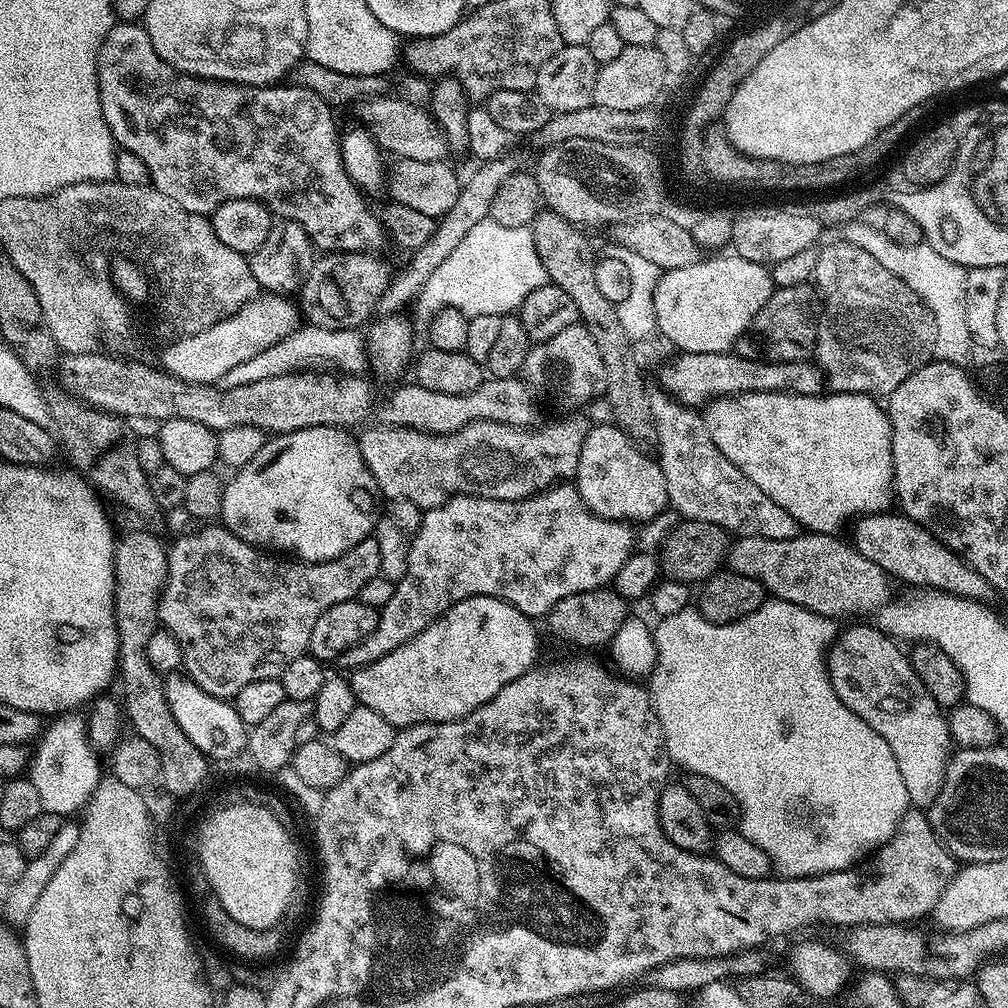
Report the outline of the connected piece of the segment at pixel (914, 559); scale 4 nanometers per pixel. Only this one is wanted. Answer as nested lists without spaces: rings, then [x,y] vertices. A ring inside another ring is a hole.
[[[896,510],[879,512],[873,516],[862,516],[855,521],[856,533],[850,537],[850,543],[862,558],[870,558],[876,566],[887,572],[893,581],[905,580],[908,584],[917,584],[920,590],[947,592],[949,596],[961,596],[967,600],[988,602],[994,596],[994,590],[982,574],[961,560],[938,538],[926,531],[918,522]]]

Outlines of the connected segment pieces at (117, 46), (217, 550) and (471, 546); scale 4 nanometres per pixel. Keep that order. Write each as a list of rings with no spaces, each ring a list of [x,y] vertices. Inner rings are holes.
[[[117,22],[106,34],[106,38],[100,47],[98,62],[98,90],[100,91],[100,105],[102,114],[106,118],[106,126],[112,132],[113,141],[123,151],[130,154],[138,154],[142,162],[146,164],[148,179],[151,187],[157,188],[166,198],[178,202],[182,210],[210,214],[222,202],[230,202],[238,198],[247,200],[257,200],[259,204],[265,204],[273,217],[281,221],[293,220],[302,230],[306,230],[308,237],[312,239],[313,249],[321,253],[329,252],[371,252],[375,253],[376,248],[386,244],[384,228],[380,224],[379,215],[375,211],[364,205],[365,193],[356,187],[356,184],[346,174],[346,166],[342,162],[342,150],[340,149],[341,133],[336,133],[336,120],[332,105],[328,104],[314,90],[299,88],[294,82],[277,82],[271,86],[253,86],[250,84],[224,84],[220,80],[203,80],[197,76],[191,76],[185,72],[180,72],[174,66],[170,66],[154,50],[154,46],[146,31],[136,22]]]
[[[216,522],[197,528],[197,532],[177,535],[168,548],[168,577],[160,595],[160,622],[182,646],[183,671],[206,694],[220,700],[235,698],[238,690],[250,682],[279,678],[294,658],[308,652],[310,633],[319,616],[326,614],[330,606],[338,606],[338,602],[357,599],[362,586],[380,575],[382,557],[375,535],[367,536],[358,546],[350,546],[338,558],[306,564],[265,554]]]
[[[572,482],[553,484],[544,492],[538,492],[534,496],[529,496],[526,500],[495,500],[485,496],[449,496],[446,503],[439,504],[437,508],[429,508],[421,515],[420,529],[410,546],[410,558],[406,562],[406,574],[396,584],[390,602],[386,602],[386,606],[379,609],[380,621],[374,630],[374,634],[367,636],[358,646],[350,646],[350,650],[343,652],[338,661],[339,667],[355,670],[370,662],[378,662],[378,658],[386,658],[386,654],[390,654],[390,650],[398,650],[406,642],[410,642],[415,636],[422,634],[422,630],[426,630],[426,626],[430,626],[442,614],[446,614],[446,610],[450,610],[453,604],[462,602],[471,596],[498,598],[506,601],[507,604],[512,604],[518,610],[522,610],[522,614],[527,616],[533,618],[547,617],[548,612],[554,606],[554,602],[562,602],[562,598],[570,598],[570,594],[609,587],[615,581],[618,570],[622,570],[626,558],[632,556],[636,547],[636,535],[637,533],[631,523],[623,520],[604,520],[602,517],[593,514],[582,502],[575,483]]]

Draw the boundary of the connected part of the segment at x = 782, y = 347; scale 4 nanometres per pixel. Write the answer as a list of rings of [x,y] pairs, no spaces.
[[[811,283],[777,287],[772,297],[754,314],[750,326],[736,340],[735,355],[747,360],[777,360],[794,362],[809,359],[816,350],[818,292]]]

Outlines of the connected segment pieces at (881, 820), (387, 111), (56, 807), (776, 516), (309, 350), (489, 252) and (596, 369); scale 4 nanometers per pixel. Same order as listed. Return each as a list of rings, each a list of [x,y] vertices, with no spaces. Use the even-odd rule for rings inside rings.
[[[768,598],[761,608],[754,610],[754,614],[736,620],[733,624],[712,624],[692,606],[678,610],[678,614],[663,617],[659,623],[660,625],[655,625],[654,628],[656,669],[650,677],[650,695],[658,714],[658,722],[664,731],[668,756],[672,759],[673,765],[680,767],[681,764],[686,770],[685,773],[714,778],[714,782],[726,786],[726,790],[734,794],[740,807],[739,832],[750,842],[754,842],[758,850],[766,850],[766,854],[772,860],[773,869],[781,877],[802,878],[821,876],[827,872],[841,872],[871,857],[880,845],[891,838],[893,829],[890,827],[890,820],[888,824],[887,818],[884,817],[888,800],[880,789],[880,776],[890,772],[886,738],[882,738],[878,730],[870,730],[870,726],[862,722],[862,718],[858,718],[854,710],[847,708],[838,698],[830,682],[826,653],[838,635],[835,619],[814,614],[794,602]]]
[[[395,95],[378,96],[375,100],[365,100],[359,105],[360,120],[365,124],[367,135],[376,139],[376,145],[385,153],[393,152],[393,157],[414,162],[434,162],[444,160],[449,155],[447,138],[436,124],[431,112],[408,100],[395,100]]]
[[[79,711],[63,713],[43,729],[38,743],[30,756],[26,769],[27,779],[38,789],[38,798],[44,811],[58,814],[61,818],[72,818],[87,805],[92,789],[100,783],[101,757],[92,751],[88,741],[88,722]]]
[[[667,392],[651,393],[652,417],[656,423],[655,451],[660,451],[658,463],[666,478],[668,503],[680,512],[685,520],[714,522],[733,537],[757,536],[789,540],[801,535],[802,526],[778,502],[766,498],[722,450],[714,446],[710,430],[699,411],[687,408],[672,399]]]
[[[301,326],[282,342],[270,346],[270,350],[254,354],[254,358],[246,358],[246,362],[241,362],[228,373],[222,374],[218,387],[221,390],[234,390],[236,386],[250,386],[250,382],[262,382],[262,378],[278,378],[287,372],[316,370],[321,366],[331,366],[344,374],[360,374],[365,371],[363,368],[366,368],[367,364],[366,340],[357,329]]]
[[[489,218],[472,227],[446,262],[430,274],[426,286],[416,295],[414,320],[417,325],[427,326],[443,308],[453,308],[469,318],[478,314],[505,317],[519,310],[522,302],[546,283],[546,266],[538,258],[531,227],[502,226]]]
[[[579,322],[566,326],[566,330],[554,334],[554,338],[533,343],[526,354],[522,379],[533,393],[544,395],[560,408],[576,408],[590,403],[595,396],[603,397],[608,385],[598,346],[594,346],[594,338],[590,338]]]

